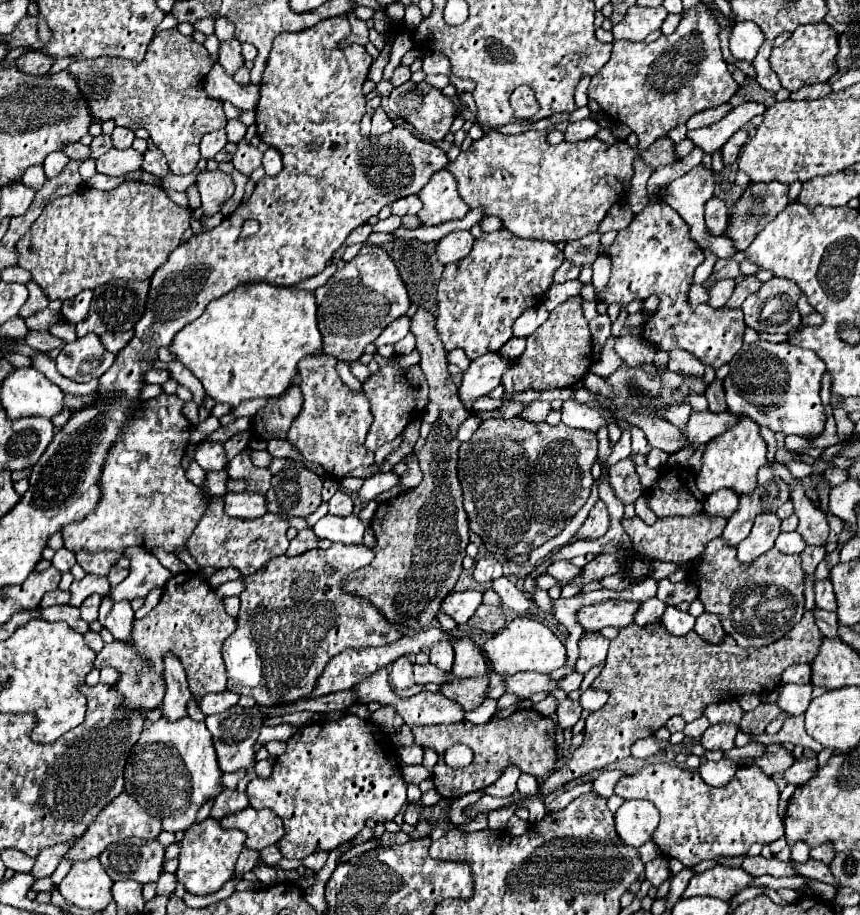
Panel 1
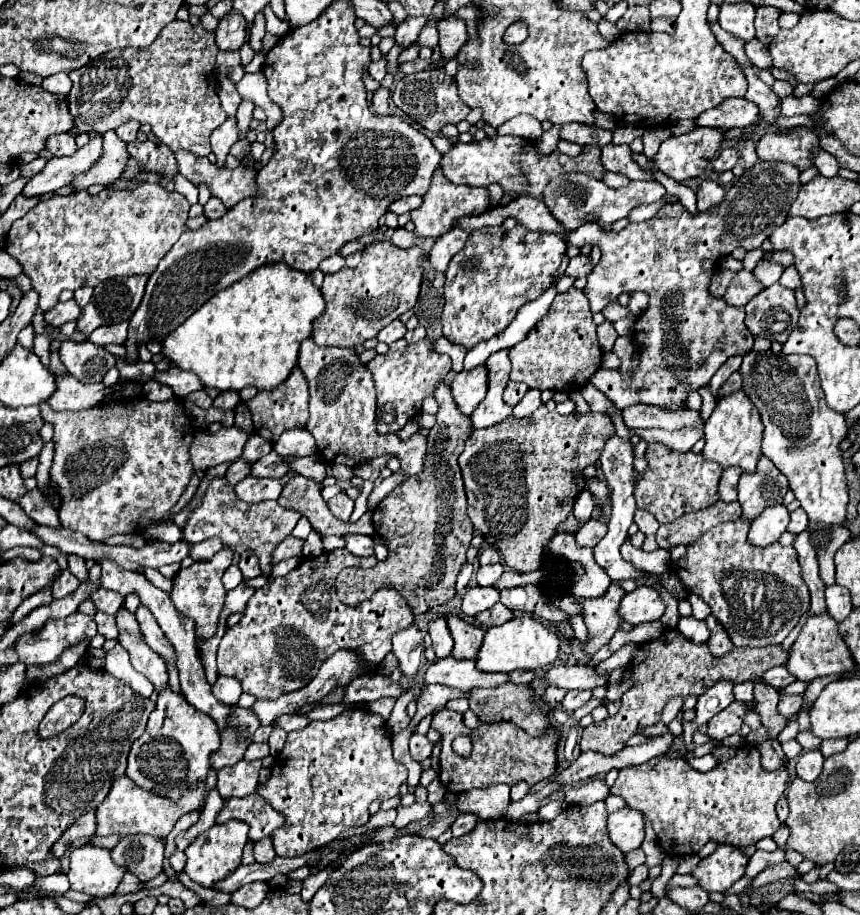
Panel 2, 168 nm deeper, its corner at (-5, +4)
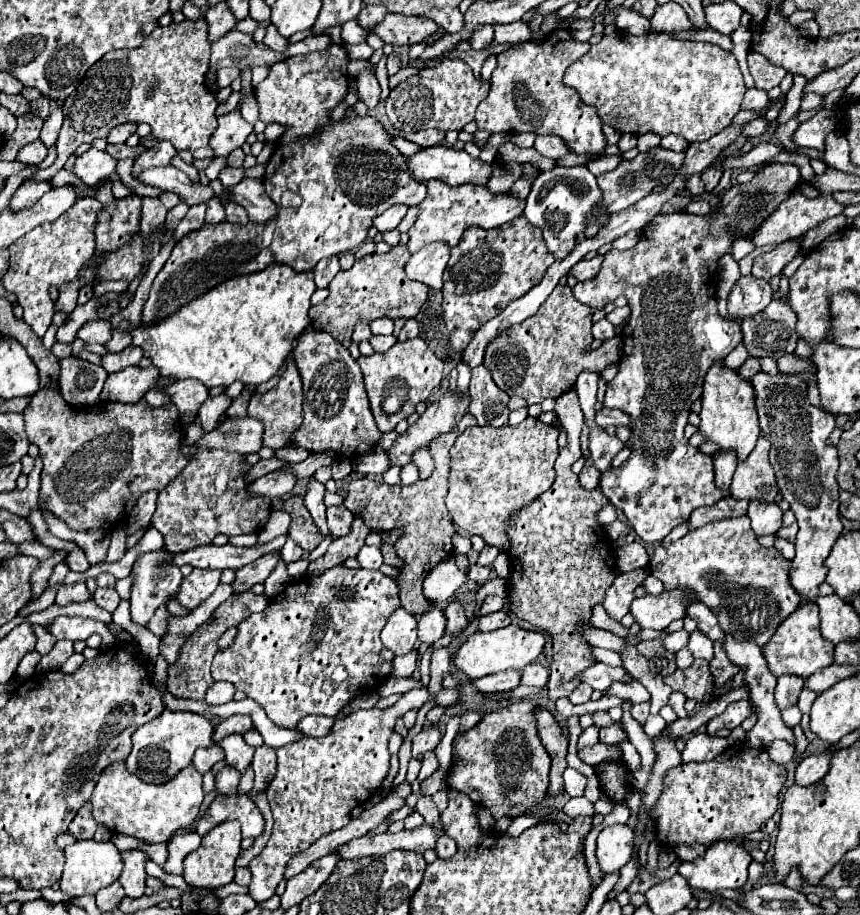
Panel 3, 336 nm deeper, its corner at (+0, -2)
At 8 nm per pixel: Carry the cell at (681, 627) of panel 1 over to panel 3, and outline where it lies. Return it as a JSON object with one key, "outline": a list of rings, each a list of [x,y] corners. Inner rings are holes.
{"outline":[[[700,630],[690,632],[690,640],[688,640],[688,650],[692,652],[694,658],[704,658],[710,660],[714,656],[712,652],[712,640],[708,640]]]}

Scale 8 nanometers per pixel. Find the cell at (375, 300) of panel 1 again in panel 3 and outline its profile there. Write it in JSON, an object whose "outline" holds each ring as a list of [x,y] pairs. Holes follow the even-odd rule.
{"outline":[[[404,244],[394,246],[388,254],[370,254],[354,262],[350,270],[340,270],[330,282],[330,296],[310,308],[310,328],[328,332],[334,340],[350,340],[354,326],[360,322],[370,324],[376,318],[390,316],[414,318],[428,296],[428,286],[414,282],[406,276],[404,266],[410,260],[410,252]]]}

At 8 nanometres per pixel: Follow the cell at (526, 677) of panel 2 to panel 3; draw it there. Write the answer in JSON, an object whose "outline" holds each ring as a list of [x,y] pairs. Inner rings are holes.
{"outline":[[[534,662],[534,664],[530,664],[528,668],[522,670],[522,680],[520,680],[520,684],[542,688],[542,686],[546,686],[548,676],[550,676],[548,668],[542,666],[542,664],[538,664],[538,662]]]}

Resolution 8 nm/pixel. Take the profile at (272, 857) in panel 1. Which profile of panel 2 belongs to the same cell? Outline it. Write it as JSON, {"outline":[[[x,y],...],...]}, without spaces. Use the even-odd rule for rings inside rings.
{"outline":[[[261,838],[259,842],[255,842],[253,846],[253,856],[257,864],[269,864],[275,858],[275,850],[271,846],[271,838]]]}

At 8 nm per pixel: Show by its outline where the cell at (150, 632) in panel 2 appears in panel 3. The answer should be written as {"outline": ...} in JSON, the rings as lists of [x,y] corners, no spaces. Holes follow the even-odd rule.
{"outline":[[[164,550],[148,552],[134,562],[134,586],[130,598],[132,622],[148,628],[150,618],[164,600],[178,590],[182,572],[178,566],[168,564]]]}

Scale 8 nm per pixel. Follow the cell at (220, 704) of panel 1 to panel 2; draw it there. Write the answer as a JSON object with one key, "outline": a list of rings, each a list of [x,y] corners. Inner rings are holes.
{"outline":[[[219,676],[215,686],[213,686],[213,694],[217,700],[229,704],[229,706],[235,706],[239,696],[241,696],[241,684],[237,682],[237,678],[227,678],[227,676]]]}

